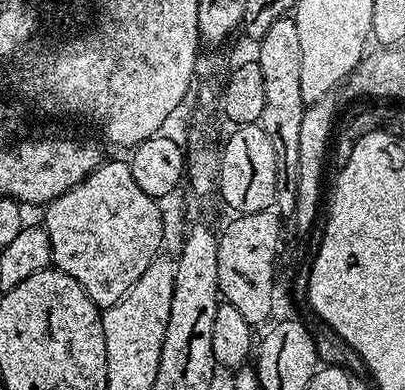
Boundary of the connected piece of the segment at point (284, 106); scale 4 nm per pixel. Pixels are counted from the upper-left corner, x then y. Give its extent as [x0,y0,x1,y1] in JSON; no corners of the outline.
[256,17,307,216]

